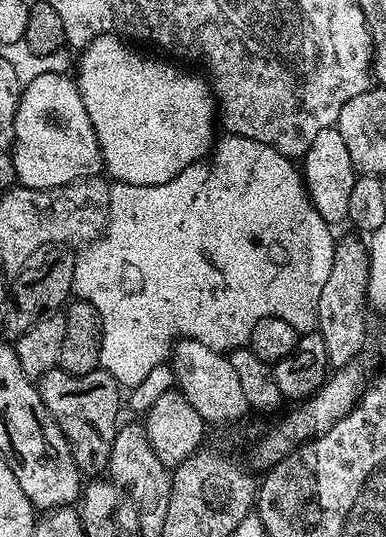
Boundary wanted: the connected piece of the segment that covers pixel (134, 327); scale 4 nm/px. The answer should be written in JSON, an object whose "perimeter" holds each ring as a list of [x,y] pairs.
{"perimeter":[[[224,133],[215,140],[207,157],[182,169],[182,173],[162,185],[111,184],[108,225],[99,239],[92,240],[77,254],[72,290],[76,299],[84,299],[98,309],[104,330],[100,367],[110,372],[121,388],[136,387],[149,376],[150,369],[164,365],[172,354],[174,341],[179,338],[197,339],[210,349],[231,353],[238,347],[248,346],[254,325],[266,317],[282,317],[282,321],[290,321],[290,325],[301,333],[317,330],[318,297],[322,297],[322,285],[326,285],[326,277],[330,277],[334,235],[328,232],[331,231],[329,224],[314,209],[301,172],[297,164],[295,167],[292,163],[295,162],[289,156],[270,149],[270,145],[262,145],[262,141],[250,141],[250,137]]]}

